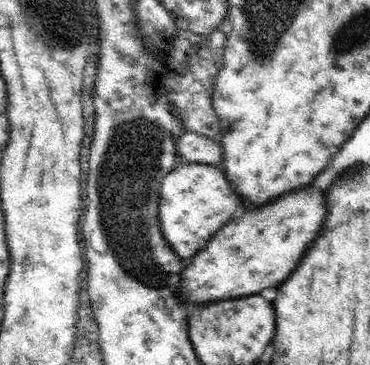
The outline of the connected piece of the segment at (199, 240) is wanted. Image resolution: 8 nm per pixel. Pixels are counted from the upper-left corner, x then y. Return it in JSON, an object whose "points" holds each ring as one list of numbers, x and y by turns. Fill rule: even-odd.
{"points":[[185,164,176,167,163,179,159,199,159,223,167,245,182,260,193,259,243,209,239,195,229,185,221,165]]}

